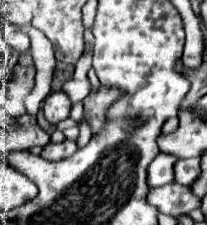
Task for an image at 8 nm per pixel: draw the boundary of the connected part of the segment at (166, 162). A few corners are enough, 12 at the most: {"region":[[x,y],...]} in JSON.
{"region":[[159,153],[147,167],[147,185],[161,187],[173,181],[177,159]]}

